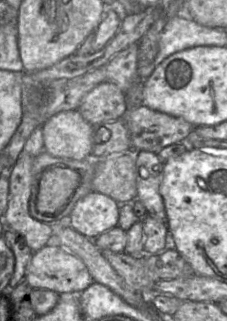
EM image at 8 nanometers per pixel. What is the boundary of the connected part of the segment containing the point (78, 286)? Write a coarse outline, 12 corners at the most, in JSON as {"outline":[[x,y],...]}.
{"outline":[[61,245],[33,252],[32,289],[81,293],[86,265]]}

